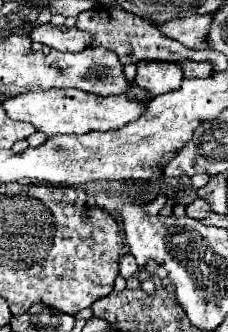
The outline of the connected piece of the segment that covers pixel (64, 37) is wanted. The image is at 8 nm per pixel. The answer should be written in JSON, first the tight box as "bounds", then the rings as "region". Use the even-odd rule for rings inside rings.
{"bounds":[30,25,90,51],"region":[[[38,25],[30,31],[30,39],[38,41],[42,45],[50,45],[58,51],[82,51],[90,45],[88,33],[80,31],[78,27],[66,27],[66,25]]]}

